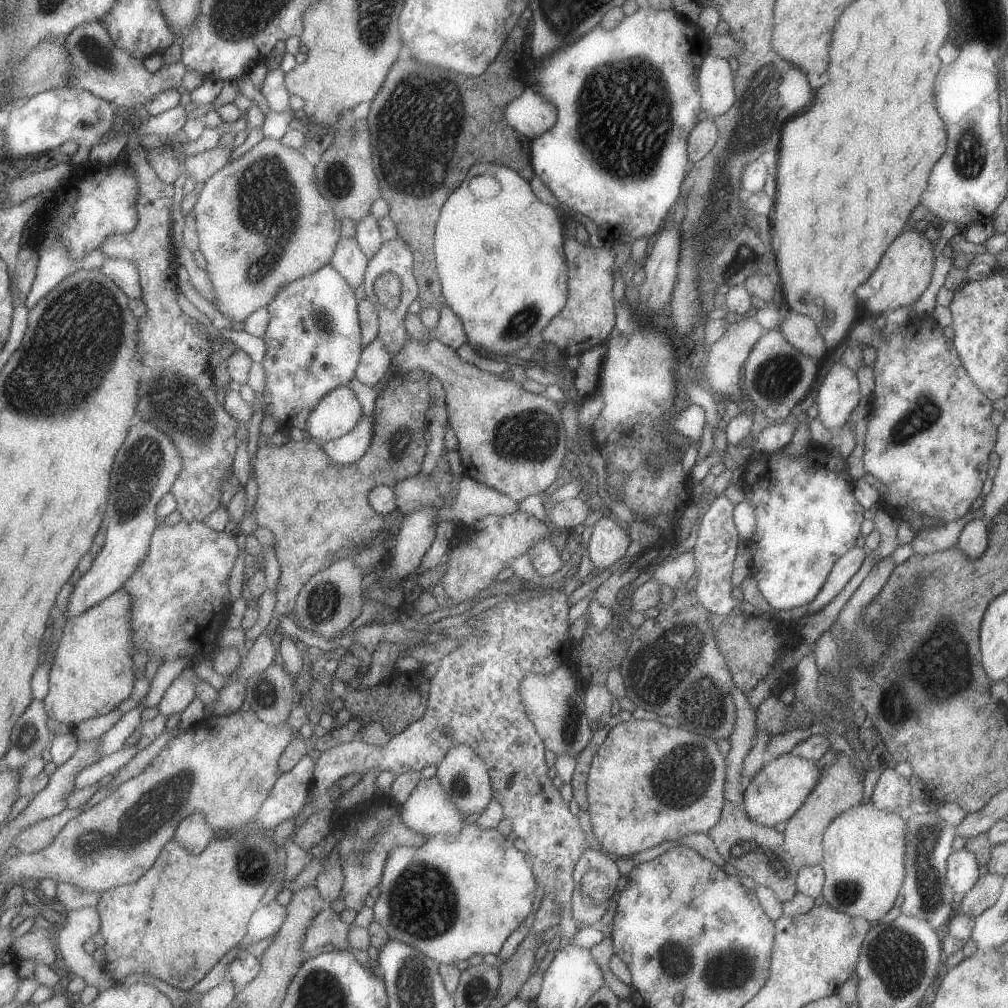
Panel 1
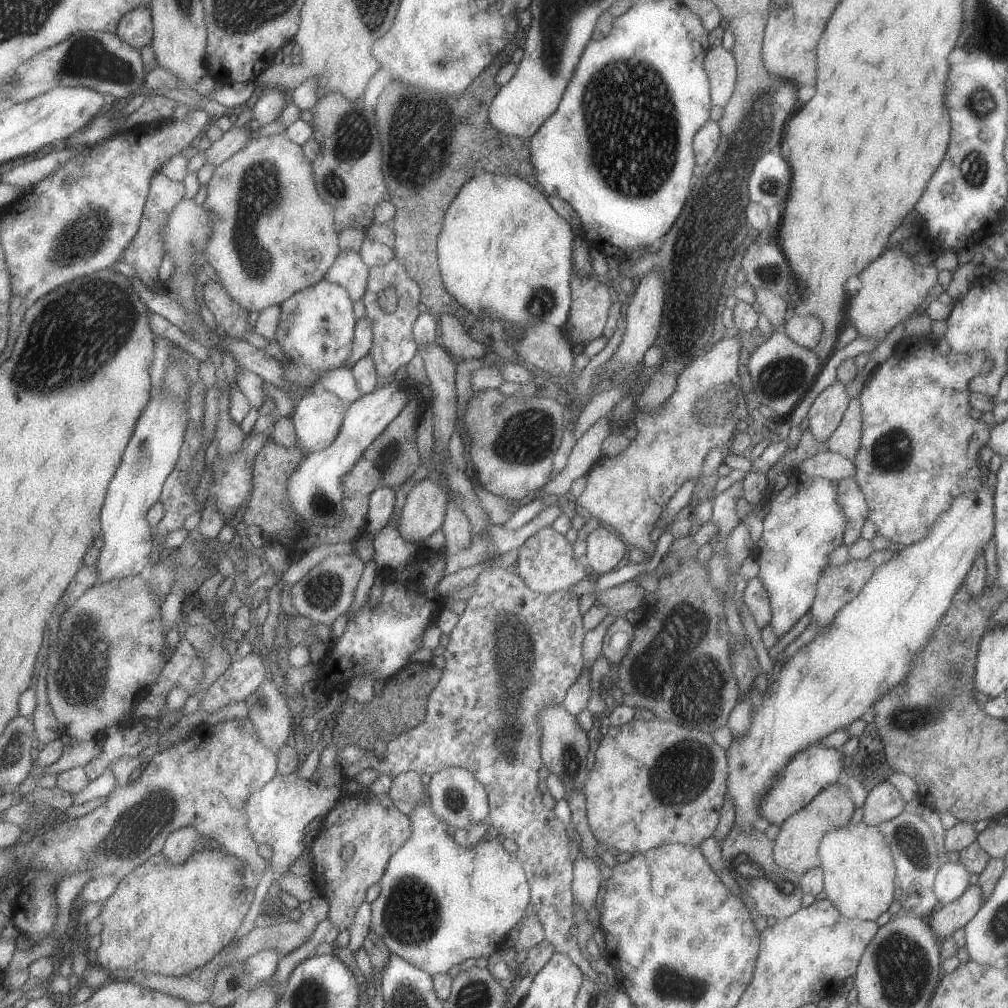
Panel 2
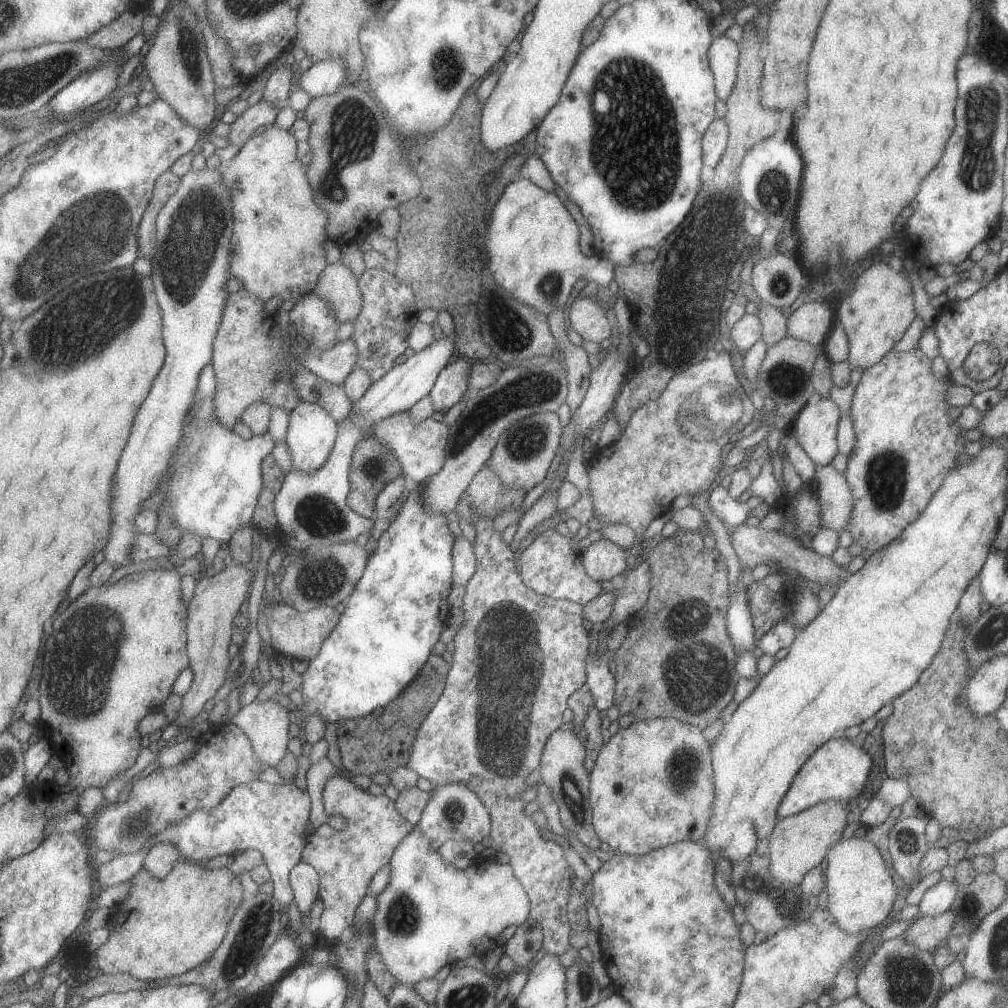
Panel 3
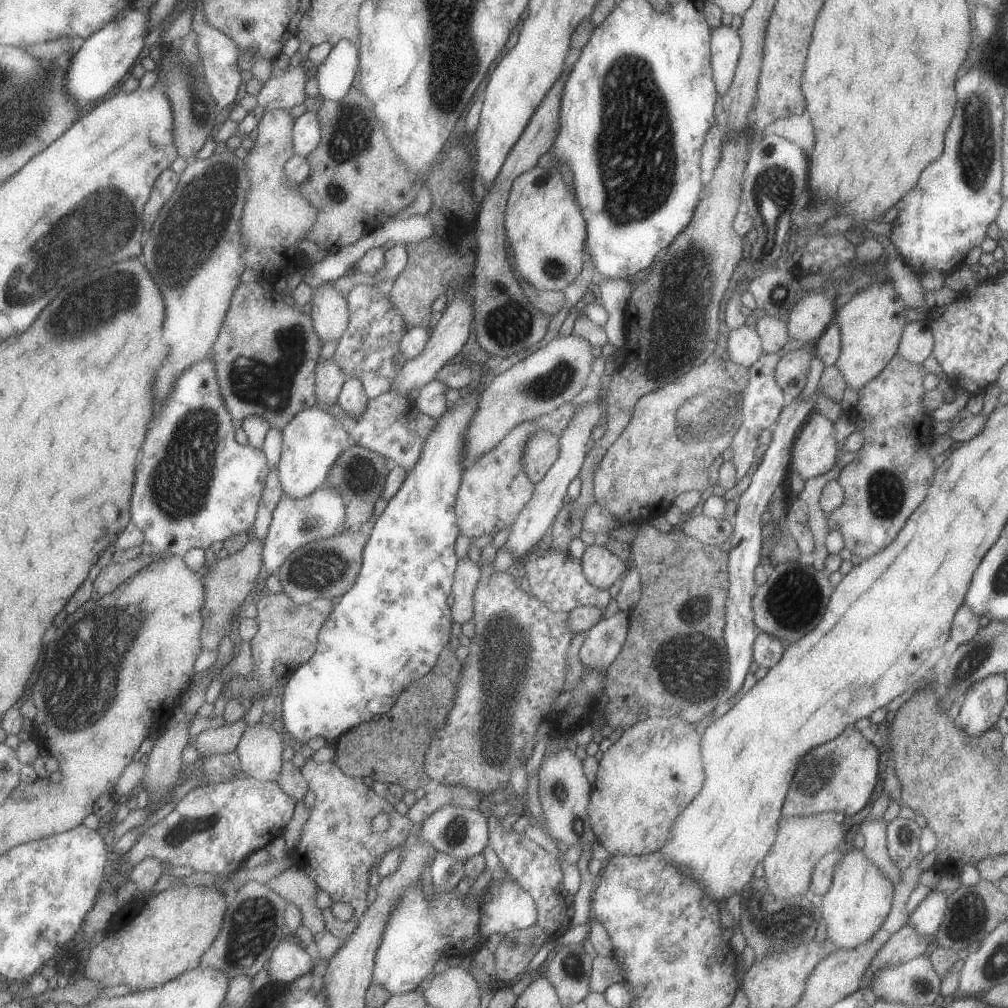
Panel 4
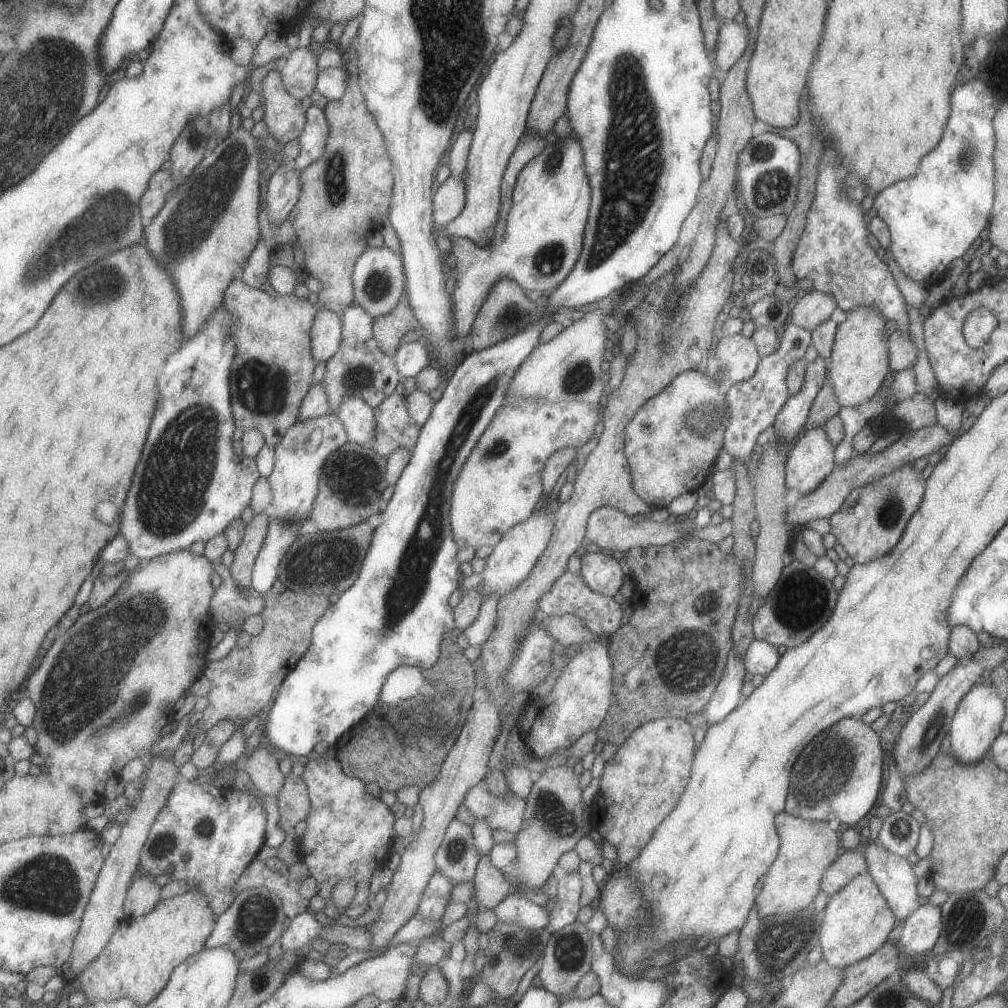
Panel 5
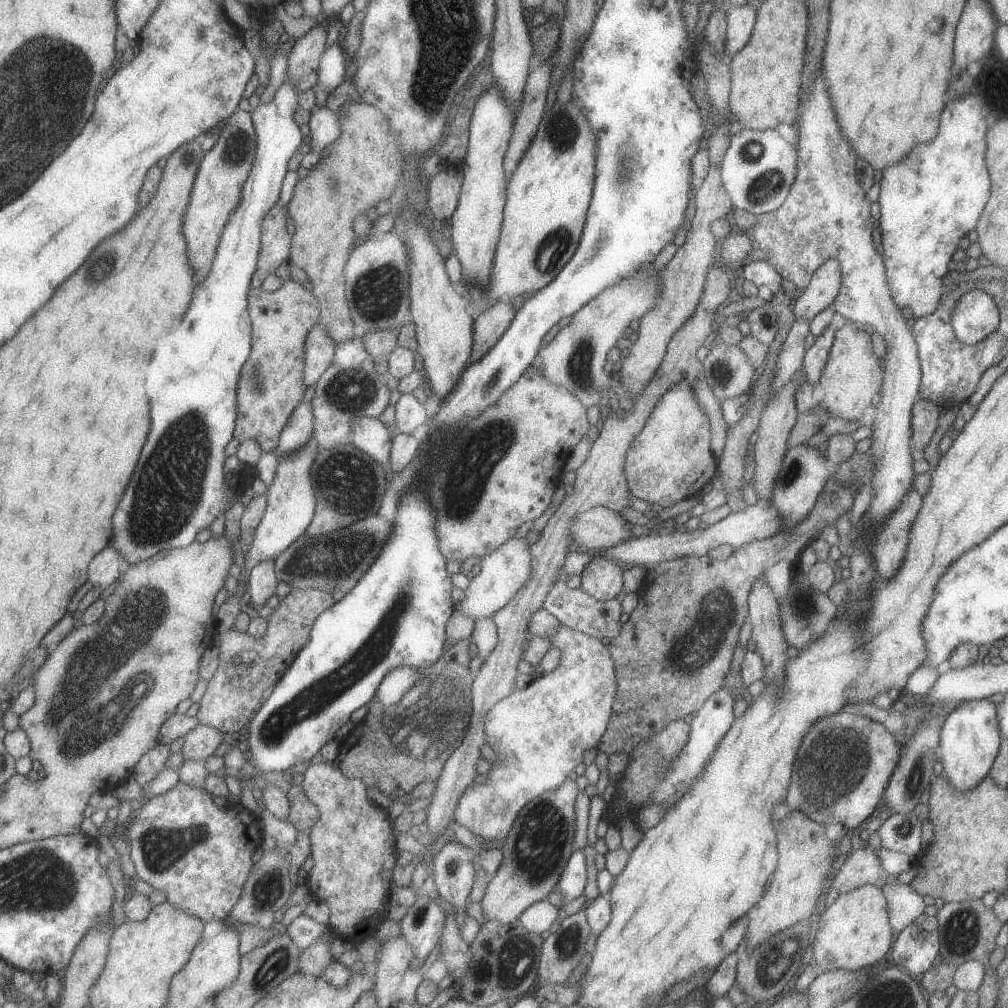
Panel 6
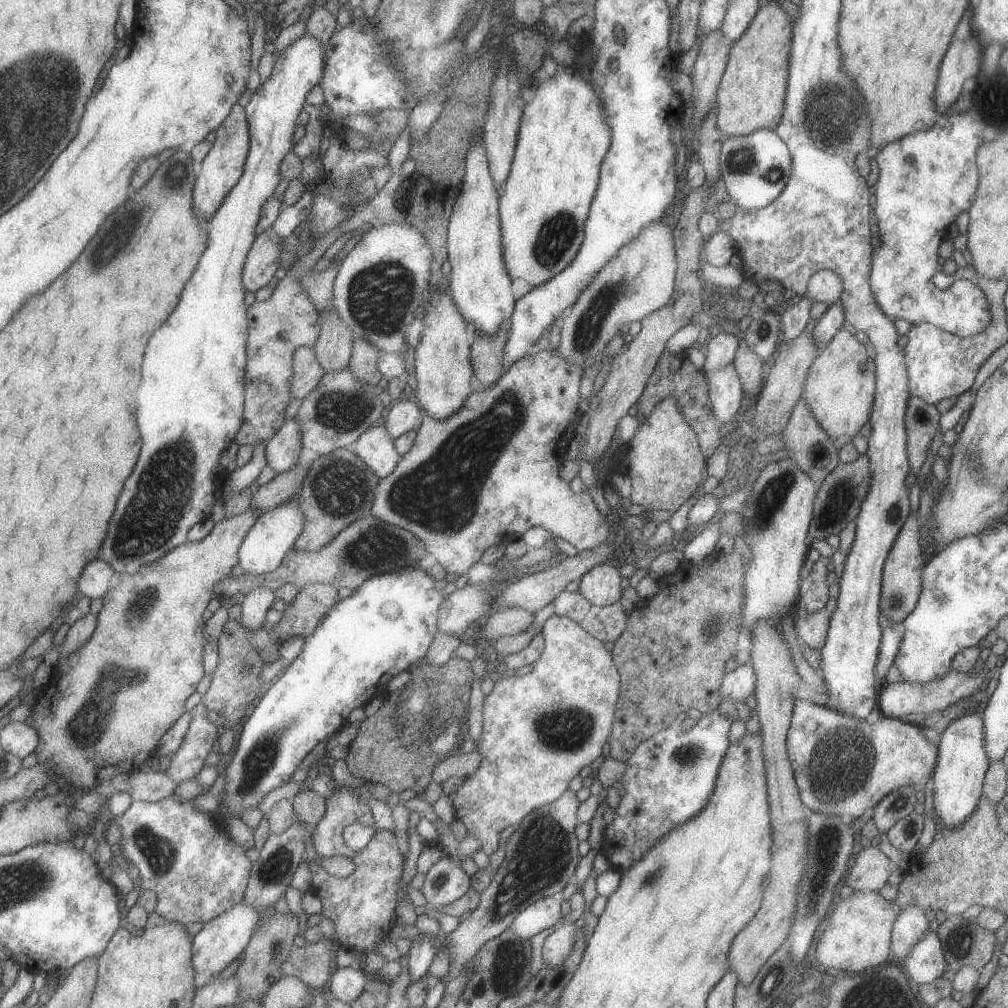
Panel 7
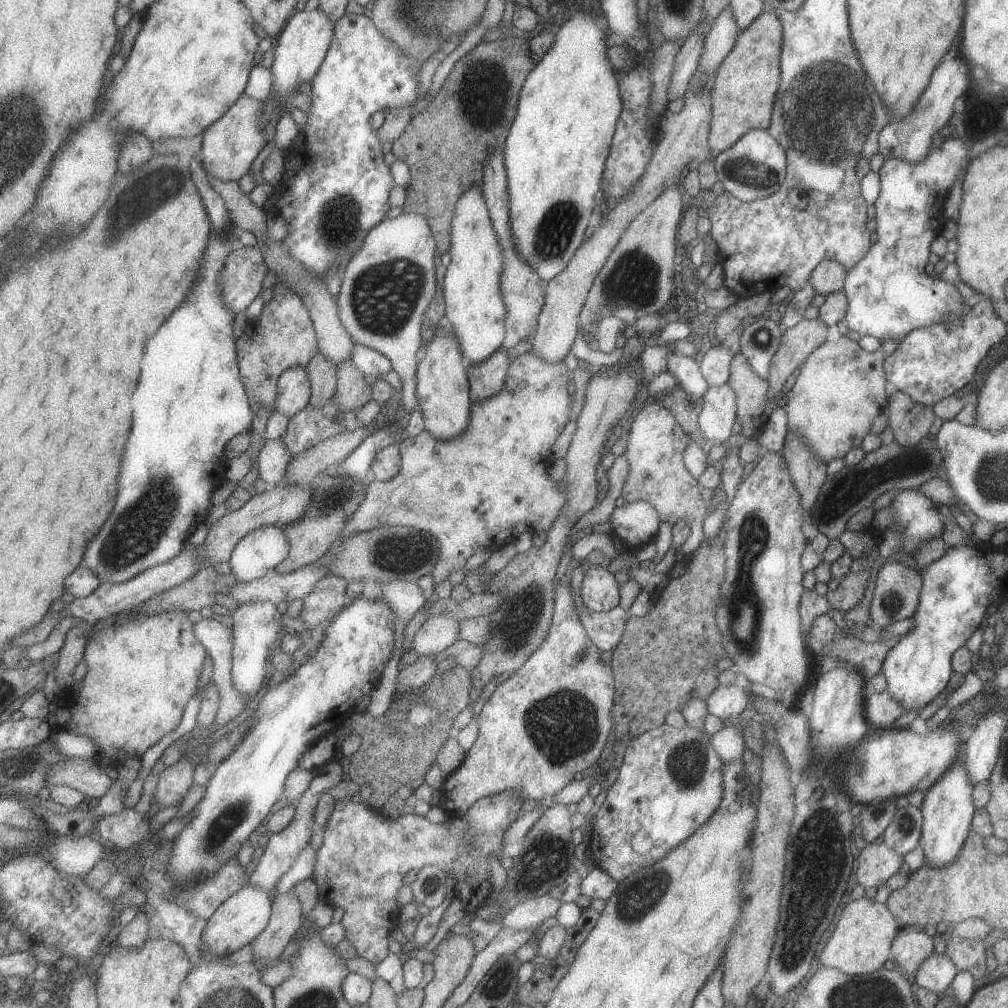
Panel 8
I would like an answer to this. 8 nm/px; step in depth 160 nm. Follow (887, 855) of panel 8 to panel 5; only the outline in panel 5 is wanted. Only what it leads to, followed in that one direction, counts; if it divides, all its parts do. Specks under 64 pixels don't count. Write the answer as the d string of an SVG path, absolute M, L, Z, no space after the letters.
M850 850L836 858L824 871L822 890L828 897L836 894L854 875L867 871L867 862L864 854Z

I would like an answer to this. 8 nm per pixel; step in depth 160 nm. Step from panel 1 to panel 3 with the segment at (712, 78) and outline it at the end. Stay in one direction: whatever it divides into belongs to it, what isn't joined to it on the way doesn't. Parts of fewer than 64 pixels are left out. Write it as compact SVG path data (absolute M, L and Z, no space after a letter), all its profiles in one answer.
M722 35L715 38L709 48L709 65L714 73L717 97L728 100L737 81L740 62L738 43Z

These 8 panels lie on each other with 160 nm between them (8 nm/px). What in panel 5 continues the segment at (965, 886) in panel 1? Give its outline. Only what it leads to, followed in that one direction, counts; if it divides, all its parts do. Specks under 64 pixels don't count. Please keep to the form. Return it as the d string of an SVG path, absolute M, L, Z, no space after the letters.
M931 902L921 903L921 905L905 918L902 936L896 941L901 950L902 957L910 964L916 957L923 958L933 950L943 927L941 906Z

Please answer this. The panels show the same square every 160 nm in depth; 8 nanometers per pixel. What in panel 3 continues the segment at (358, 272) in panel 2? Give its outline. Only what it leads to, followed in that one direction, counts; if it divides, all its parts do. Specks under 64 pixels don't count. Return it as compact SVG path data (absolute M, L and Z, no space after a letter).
M341 261L330 265L323 273L318 288L320 296L327 298L337 310L343 324L356 321L365 308L361 278Z

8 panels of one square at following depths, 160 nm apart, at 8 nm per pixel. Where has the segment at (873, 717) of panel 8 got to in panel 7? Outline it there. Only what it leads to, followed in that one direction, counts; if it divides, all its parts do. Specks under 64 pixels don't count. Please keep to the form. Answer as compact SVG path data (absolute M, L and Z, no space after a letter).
M986 667L982 672L970 671L967 673L951 669L945 677L924 684L904 681L886 684L886 686L882 686L877 704L882 716L893 719L901 719L902 716L908 716L908 714L932 713L937 716L939 712L943 711L947 706L958 702L961 698L968 699L968 696L972 696L972 694L979 694L980 686L984 683L988 684L989 680L986 677L988 671Z

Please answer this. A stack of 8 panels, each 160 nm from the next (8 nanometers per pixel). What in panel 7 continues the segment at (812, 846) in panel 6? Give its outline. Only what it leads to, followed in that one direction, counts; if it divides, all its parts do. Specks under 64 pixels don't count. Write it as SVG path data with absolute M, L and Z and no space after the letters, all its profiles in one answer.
M758 621L755 627L751 628L751 635L753 636L753 647L751 649L750 663L757 676L757 685L754 693L757 698L757 712L761 728L760 734L763 736L767 793L774 844L772 844L772 870L768 874L768 886L764 890L764 900L762 900L761 907L757 910L756 916L751 918L751 921L736 934L729 950L729 970L735 970L738 980L742 981L745 985L749 985L754 980L760 967L789 938L789 932L793 923L792 918L794 918L794 910L796 910L798 884L800 884L800 878L804 874L804 866L807 863L807 838L809 833L807 819L809 811L801 801L787 749L787 732L791 725L793 708L797 699L793 692L800 686L802 680L796 671L794 661L792 661L790 648L784 640L786 638L785 631L781 631L781 628L773 625L770 621Z

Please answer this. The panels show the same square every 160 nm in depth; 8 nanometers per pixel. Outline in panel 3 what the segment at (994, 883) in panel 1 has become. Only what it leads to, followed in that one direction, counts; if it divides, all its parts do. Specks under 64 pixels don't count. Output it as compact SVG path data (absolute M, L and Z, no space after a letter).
M952 909L939 915L918 916L903 935L920 950L934 952L940 944L947 942L955 925L955 916L956 911Z

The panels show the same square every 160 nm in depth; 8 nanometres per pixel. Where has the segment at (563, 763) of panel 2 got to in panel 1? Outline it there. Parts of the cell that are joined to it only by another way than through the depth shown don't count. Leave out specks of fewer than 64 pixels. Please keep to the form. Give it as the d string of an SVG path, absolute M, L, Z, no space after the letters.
M571 663L558 666L552 674L528 674L520 686L520 695L527 708L527 715L531 725L536 728L538 735L544 742L545 749L554 753L556 758L560 754L580 754L588 747L593 736L592 722L585 714L583 697L578 694Z

